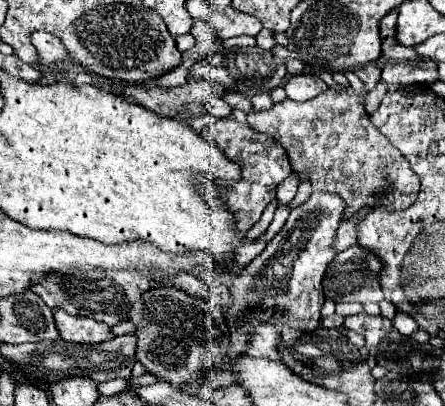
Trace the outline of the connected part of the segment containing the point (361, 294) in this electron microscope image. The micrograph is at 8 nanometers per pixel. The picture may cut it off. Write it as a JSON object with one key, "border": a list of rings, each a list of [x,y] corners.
{"border":[[[352,246],[340,254],[336,254],[324,274],[324,294],[326,298],[334,300],[334,302],[364,302],[364,300],[382,300],[382,290],[380,290],[380,282],[378,282],[378,276],[382,270],[382,262],[374,256],[374,254],[368,254],[364,248],[360,246]]]}

